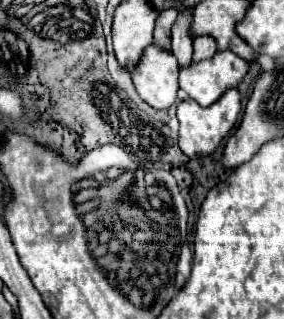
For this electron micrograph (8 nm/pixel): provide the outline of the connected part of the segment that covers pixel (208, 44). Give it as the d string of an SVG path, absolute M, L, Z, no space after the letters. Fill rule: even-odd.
M201 35L195 39L195 53L193 53L193 61L201 61L201 59L209 59L217 53L217 43L213 41L213 37L209 35Z

